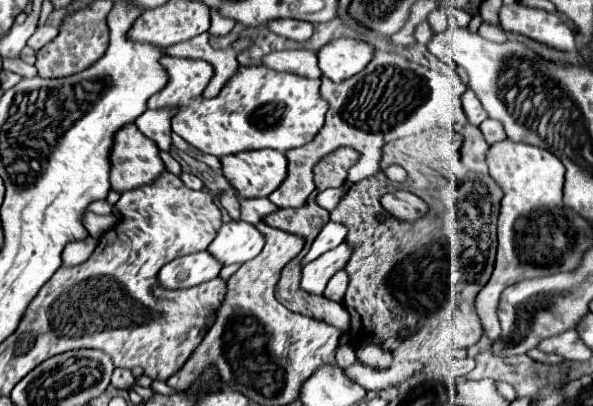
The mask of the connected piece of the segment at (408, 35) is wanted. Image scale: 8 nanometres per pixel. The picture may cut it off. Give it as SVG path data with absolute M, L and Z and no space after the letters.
M404 24L406 28L402 28L398 34L392 36L392 44L396 46L414 46L416 38L414 38L414 30L410 28L410 24Z

